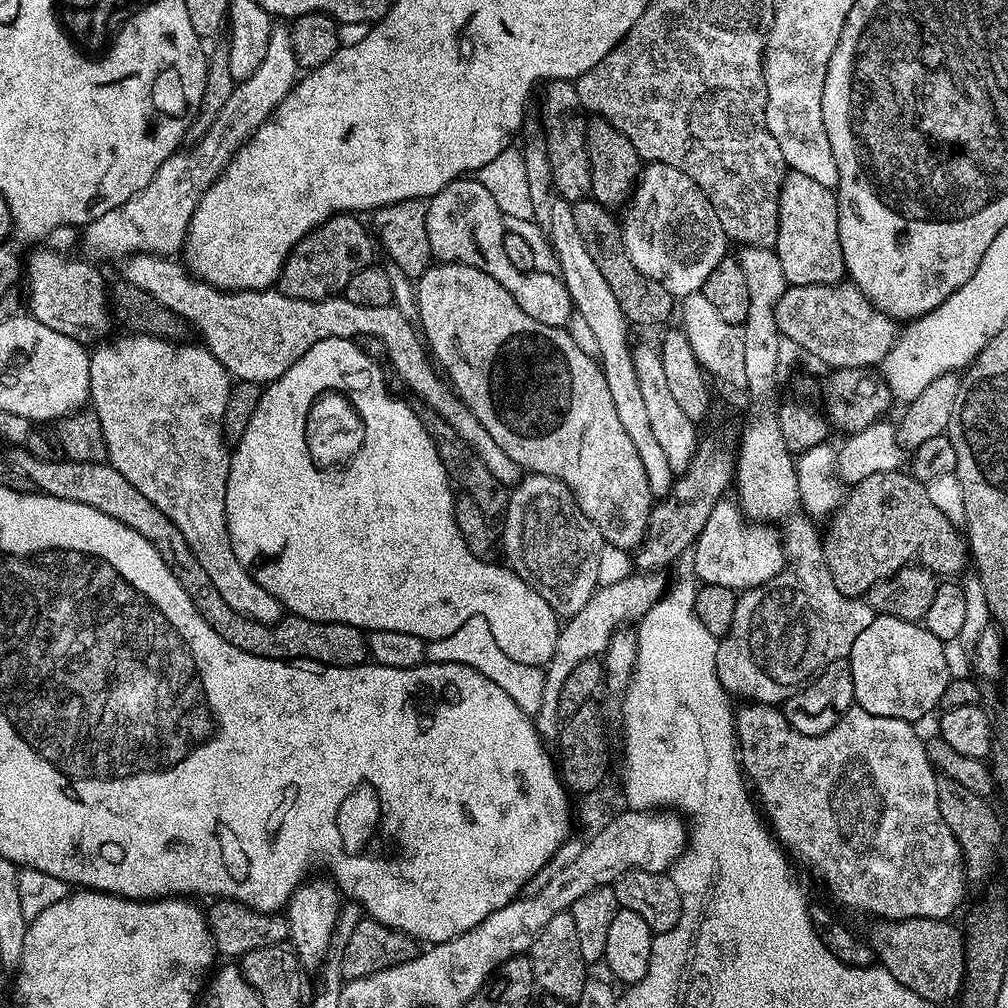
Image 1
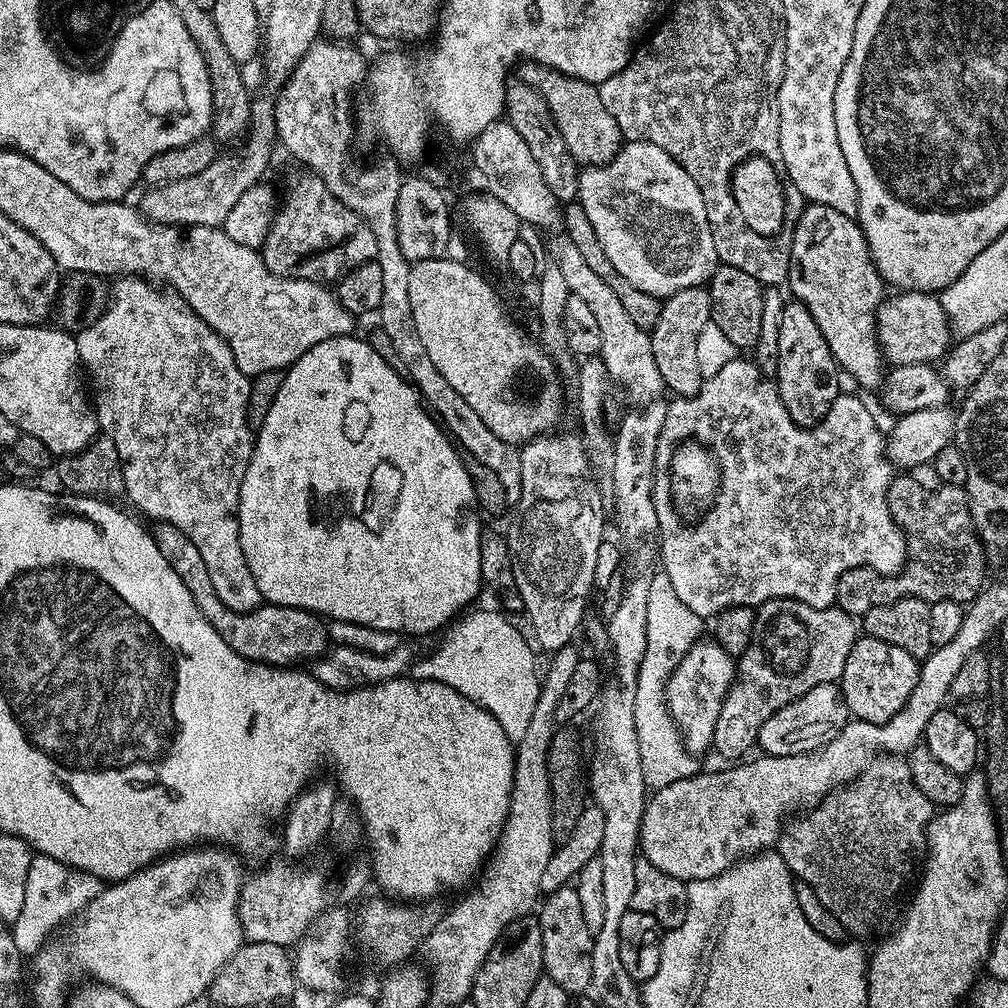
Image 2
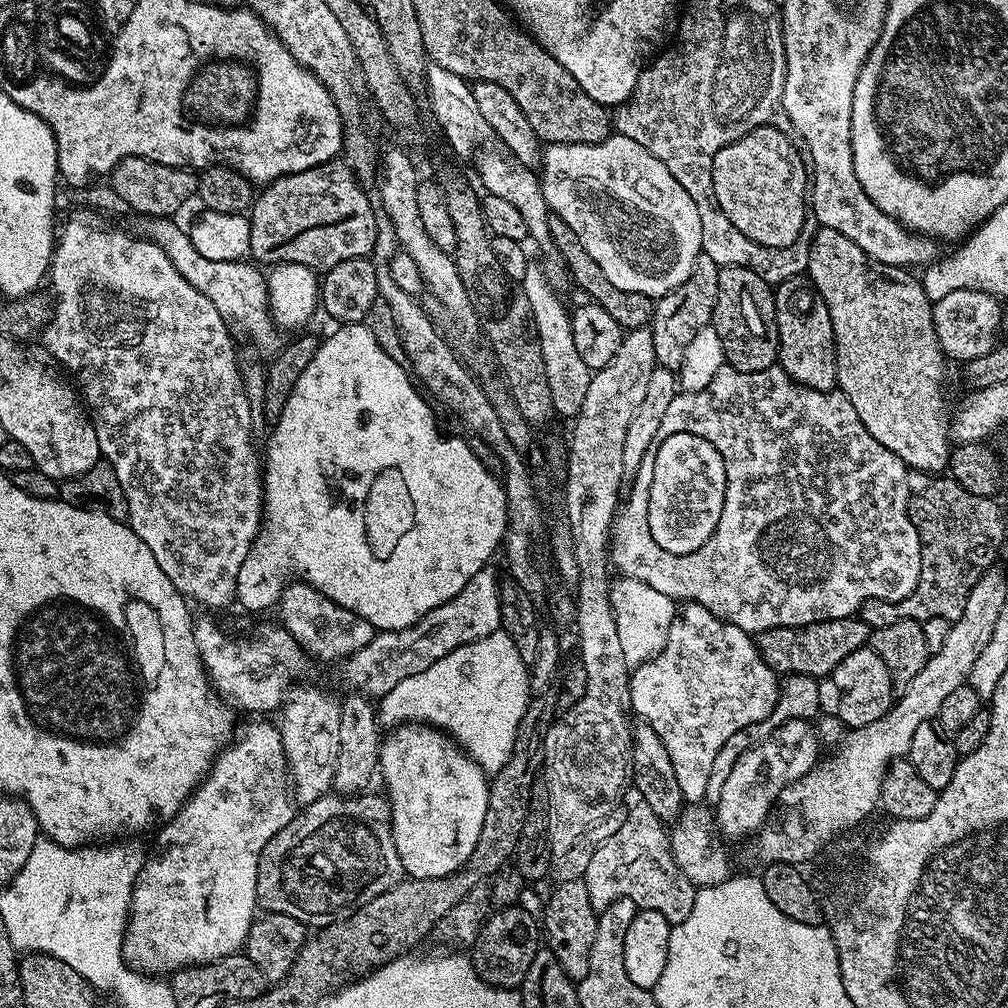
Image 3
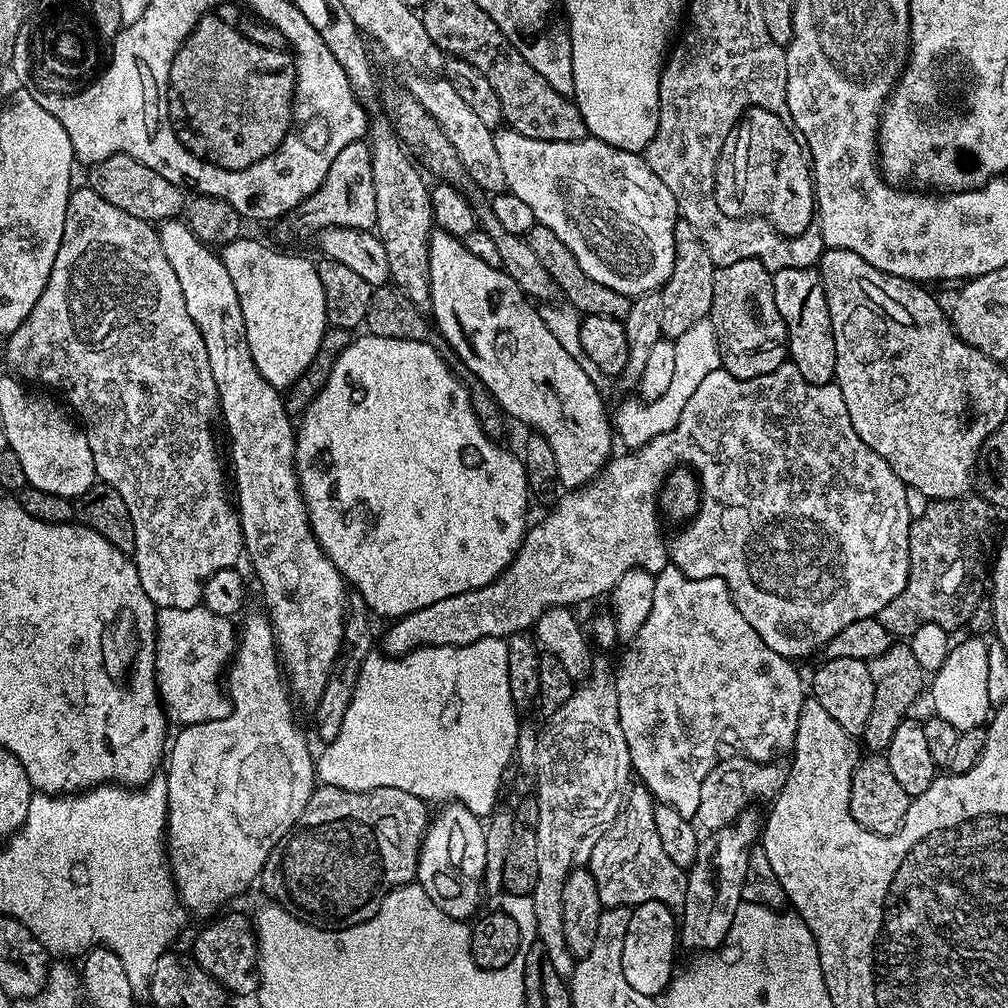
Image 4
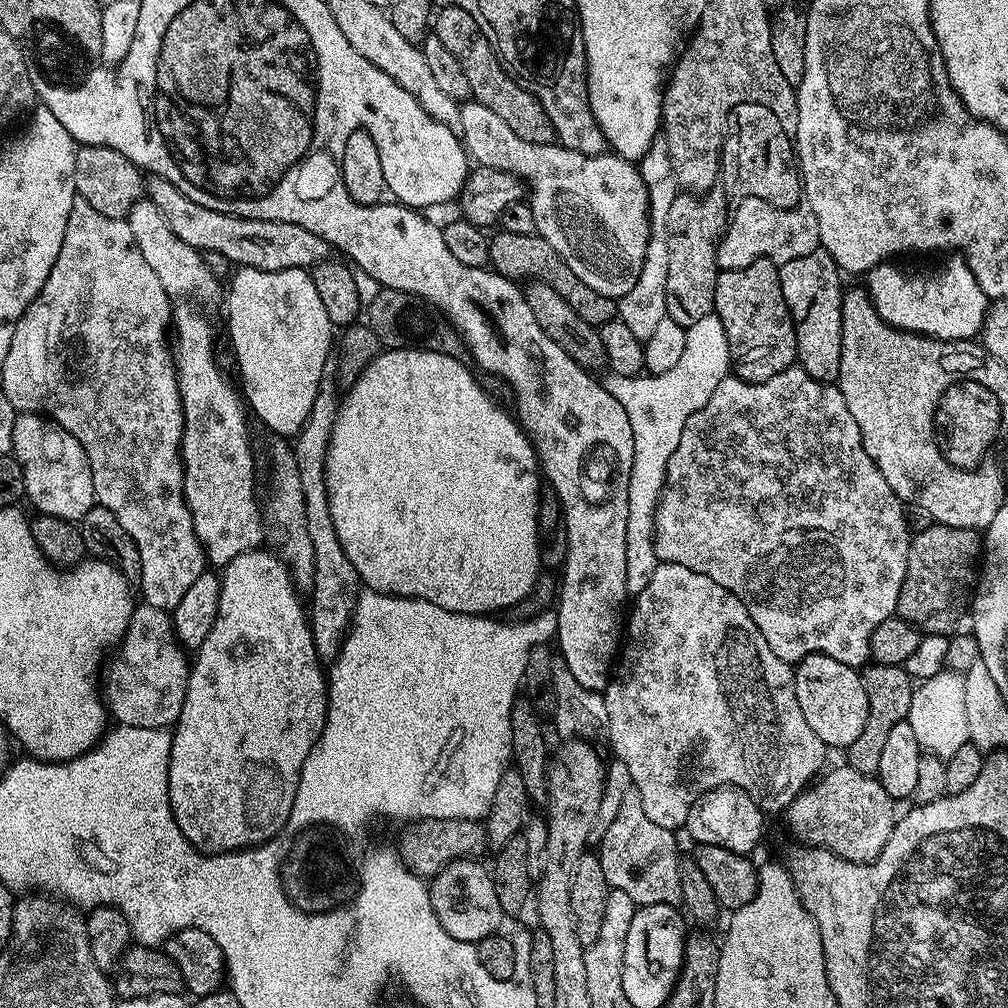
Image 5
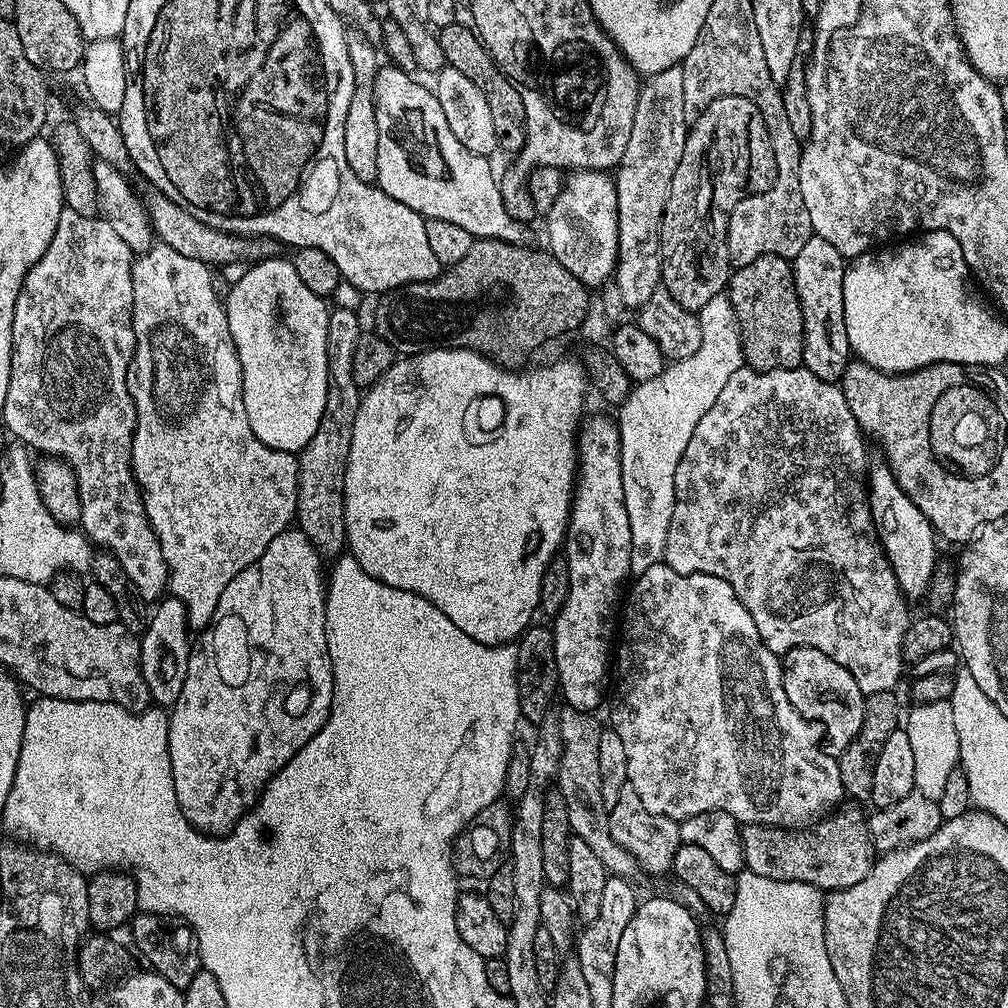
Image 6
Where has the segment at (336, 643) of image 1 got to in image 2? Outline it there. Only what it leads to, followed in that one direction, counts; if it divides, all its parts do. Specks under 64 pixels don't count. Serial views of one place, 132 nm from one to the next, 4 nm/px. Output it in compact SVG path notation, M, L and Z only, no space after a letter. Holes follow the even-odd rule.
M157 523L151 529L151 534L156 539L158 550L162 550L162 558L170 562L170 570L182 578L182 586L190 590L190 598L194 598L194 606L202 610L202 618L218 630L222 642L230 646L242 658L253 660L259 664L274 664L277 666L296 666L299 660L315 662L325 655L330 648L330 637L325 621L315 612L307 612L301 608L278 606L267 602L249 612L230 610L222 598L218 598L214 590L214 582L210 582L210 574L206 570L206 562L202 562L202 554L198 554L198 546L182 534L173 524Z

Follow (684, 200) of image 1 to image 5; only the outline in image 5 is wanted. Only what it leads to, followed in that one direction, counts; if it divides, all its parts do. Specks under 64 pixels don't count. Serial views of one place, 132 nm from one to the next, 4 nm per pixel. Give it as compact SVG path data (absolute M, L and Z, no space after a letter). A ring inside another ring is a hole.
M479 102L473 104L473 108L469 107L464 113L467 143L472 144L480 164L502 170L521 184L520 196L526 210L530 210L533 233L550 242L566 266L570 266L570 270L574 270L590 290L598 290L598 294L613 298L624 296L626 290L631 290L634 282L638 282L638 274L642 272L642 258L646 256L652 222L648 212L648 184L640 170L641 165L634 160L618 158L618 154L609 148L584 151L566 146L558 139L522 138L522 134L514 134L514 130L494 114L494 110Z

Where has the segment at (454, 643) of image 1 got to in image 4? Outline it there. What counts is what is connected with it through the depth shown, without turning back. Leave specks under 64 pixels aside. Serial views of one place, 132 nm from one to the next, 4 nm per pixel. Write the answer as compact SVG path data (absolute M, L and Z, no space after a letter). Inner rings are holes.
M482 638L478 642L470 642L466 646L434 646L426 644L407 652L405 656L389 656L380 650L369 652L362 662L360 673L354 686L354 694L350 698L350 706L346 706L346 718L342 718L342 730L333 740L323 745L324 753L315 757L316 778L321 785L329 788L341 788L347 792L369 792L375 788L397 788L406 790L406 794L414 794L425 802L455 802L464 804L475 816L488 818L498 808L496 799L500 796L500 783L504 780L504 771L508 763L513 763L518 738L518 710L510 698L510 674L508 673L507 639Z

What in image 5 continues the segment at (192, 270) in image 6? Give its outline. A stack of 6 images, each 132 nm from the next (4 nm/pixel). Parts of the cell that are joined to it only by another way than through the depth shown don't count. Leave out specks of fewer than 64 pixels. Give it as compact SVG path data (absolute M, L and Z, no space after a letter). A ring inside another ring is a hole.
M188 302L175 305L171 323L174 339L170 344L184 412L184 437L180 443L180 459L184 461L184 501L192 511L194 530L204 548L207 563L223 566L238 558L238 554L259 549L266 533L262 504L259 499L256 501L256 456L252 453L252 440L248 437L249 417L241 393L232 389L231 382L224 377L216 361L216 336L212 333L211 322L199 312L199 307L191 306L196 307Z

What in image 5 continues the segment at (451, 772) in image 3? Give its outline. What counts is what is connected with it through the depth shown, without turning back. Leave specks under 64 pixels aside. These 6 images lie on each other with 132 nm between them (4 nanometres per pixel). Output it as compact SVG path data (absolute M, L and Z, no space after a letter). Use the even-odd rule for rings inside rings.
M476 858L450 862L436 876L431 877L428 890L434 914L438 922L442 922L442 930L446 930L450 938L475 945L487 936L497 935L501 931L500 919L506 916L498 906L498 894L494 894L492 873L480 863Z

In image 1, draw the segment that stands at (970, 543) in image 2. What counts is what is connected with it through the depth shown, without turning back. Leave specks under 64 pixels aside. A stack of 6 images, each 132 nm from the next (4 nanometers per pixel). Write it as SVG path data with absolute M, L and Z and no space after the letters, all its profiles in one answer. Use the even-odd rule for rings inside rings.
M904 470L870 474L870 478L862 478L862 482L851 485L843 504L832 513L830 523L828 537L822 540L824 560L834 578L834 586L848 596L863 597L879 580L889 579L899 568L909 566L927 568L940 578L956 578L964 563L967 565L970 560L961 529L934 506L927 487Z

